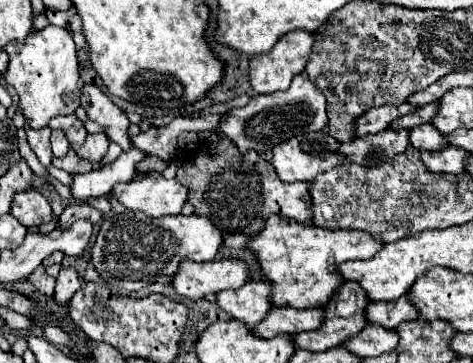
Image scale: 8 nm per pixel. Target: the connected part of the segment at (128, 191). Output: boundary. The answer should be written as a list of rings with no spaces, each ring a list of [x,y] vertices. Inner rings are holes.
[[[145,177],[121,183],[113,195],[131,211],[143,211],[153,217],[167,217],[181,213],[189,199],[189,189],[175,179]]]

